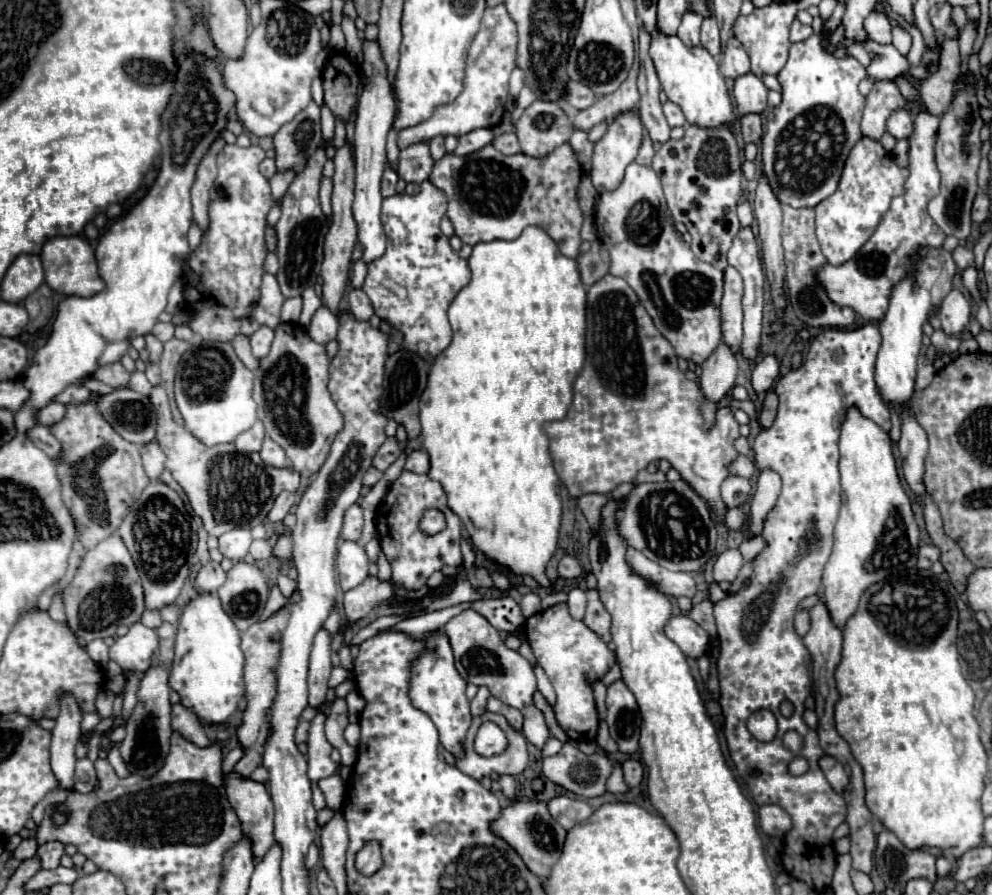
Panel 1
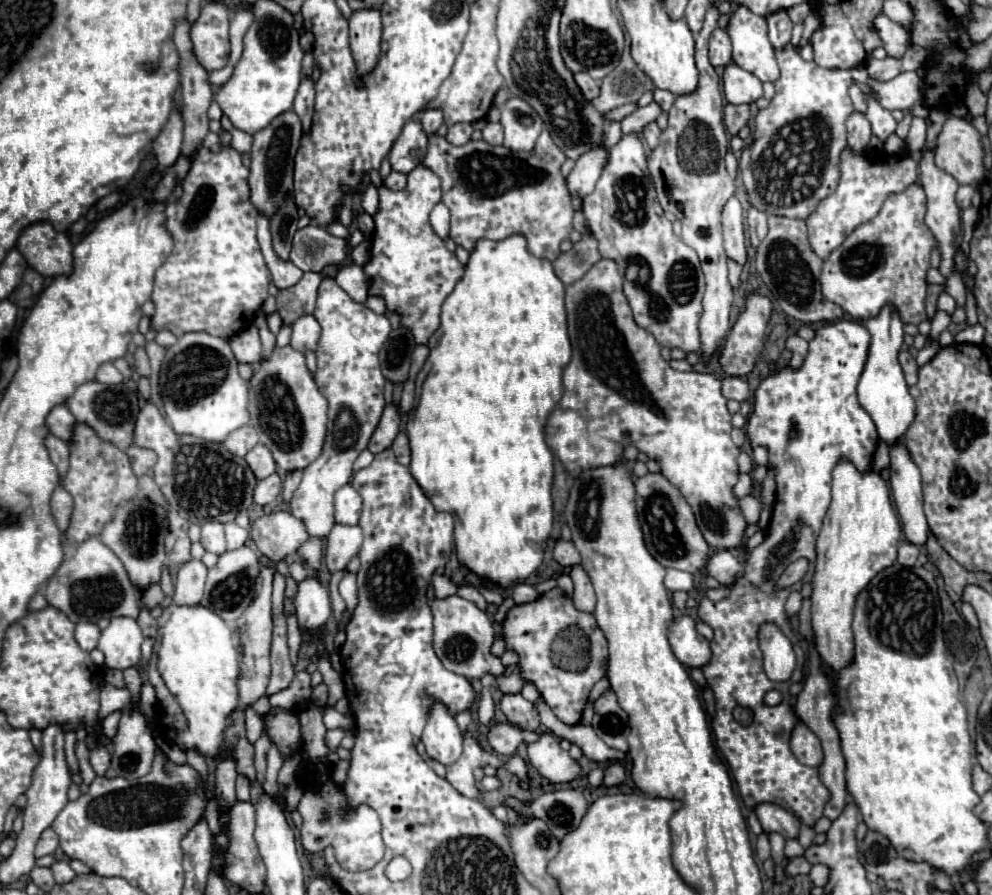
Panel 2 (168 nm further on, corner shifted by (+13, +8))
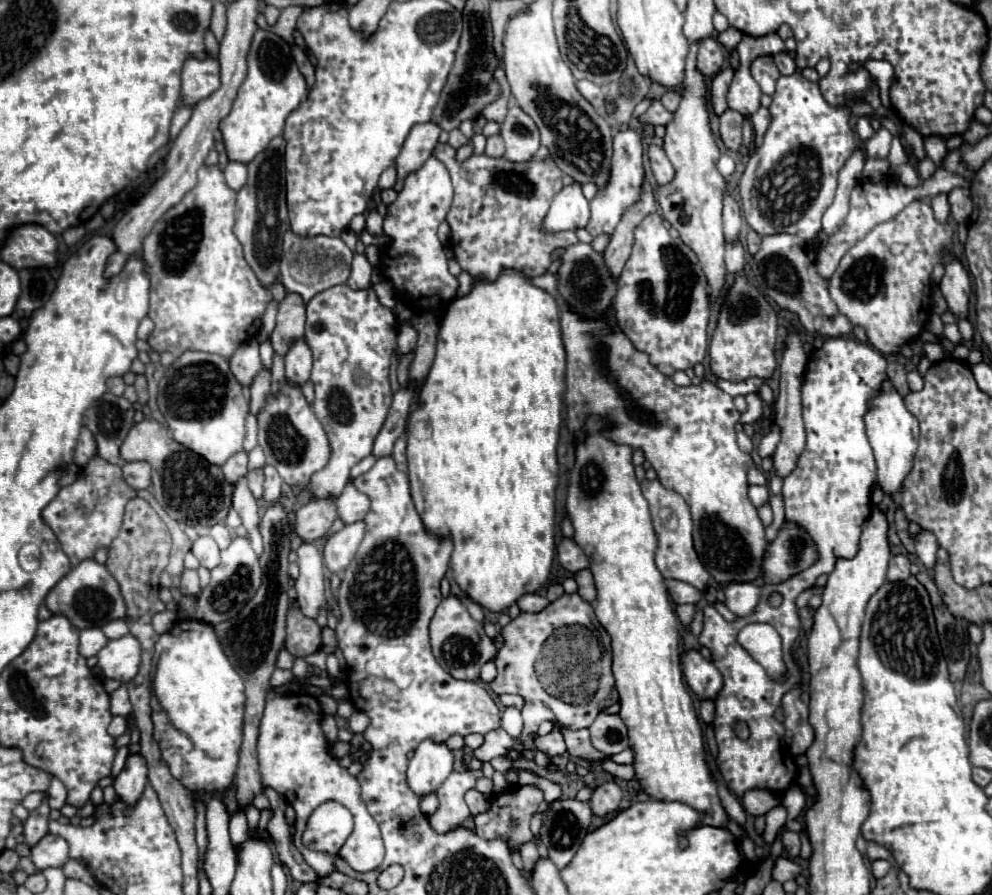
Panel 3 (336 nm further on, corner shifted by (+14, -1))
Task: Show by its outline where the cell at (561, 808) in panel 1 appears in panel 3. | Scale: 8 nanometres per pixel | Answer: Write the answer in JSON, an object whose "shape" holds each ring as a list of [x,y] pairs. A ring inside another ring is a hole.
{"shape":[[[557,799],[553,803],[549,803],[547,811],[543,813],[543,825],[541,825],[541,841],[545,843],[547,851],[549,851],[549,859],[563,869],[565,865],[569,865],[569,861],[573,859],[575,851],[579,849],[583,837],[589,831],[591,825],[591,807],[587,803],[581,803],[577,799]]]}

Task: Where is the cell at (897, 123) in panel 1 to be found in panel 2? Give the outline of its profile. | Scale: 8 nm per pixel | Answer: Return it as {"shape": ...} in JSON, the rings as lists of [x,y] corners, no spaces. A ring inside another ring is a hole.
{"shape":[[[868,98],[868,112],[866,118],[870,120],[872,126],[872,134],[878,136],[880,140],[886,140],[894,130],[896,130],[896,120],[892,118],[890,110],[882,108],[874,98]]]}

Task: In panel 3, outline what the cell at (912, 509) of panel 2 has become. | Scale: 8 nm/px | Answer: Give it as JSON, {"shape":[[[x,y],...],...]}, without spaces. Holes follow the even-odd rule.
{"shape":[[[921,529],[917,535],[915,535],[915,555],[919,557],[919,561],[931,569],[935,565],[935,553],[937,553],[939,545],[937,545],[937,539],[931,531],[927,529]]]}

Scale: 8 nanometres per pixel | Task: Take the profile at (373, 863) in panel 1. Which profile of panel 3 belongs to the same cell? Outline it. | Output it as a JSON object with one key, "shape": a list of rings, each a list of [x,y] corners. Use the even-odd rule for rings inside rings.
{"shape":[[[267,693],[267,705],[265,713],[261,719],[259,727],[259,741],[257,741],[257,753],[259,753],[259,771],[261,771],[261,781],[263,787],[273,787],[281,795],[289,795],[291,807],[295,809],[295,845],[305,857],[305,861],[319,873],[319,875],[329,875],[331,873],[331,855],[329,853],[317,853],[309,851],[301,843],[301,833],[307,825],[309,815],[323,803],[323,801],[337,801],[345,805],[353,819],[355,819],[355,829],[349,835],[349,839],[343,845],[345,851],[355,851],[355,861],[361,863],[361,871],[375,871],[383,863],[383,839],[381,831],[377,827],[377,821],[369,815],[365,803],[359,797],[359,783],[355,777],[347,773],[339,765],[335,757],[331,757],[327,739],[321,731],[321,709],[317,703],[317,697],[307,695],[307,693],[289,693],[289,695],[277,695],[277,693]]]}

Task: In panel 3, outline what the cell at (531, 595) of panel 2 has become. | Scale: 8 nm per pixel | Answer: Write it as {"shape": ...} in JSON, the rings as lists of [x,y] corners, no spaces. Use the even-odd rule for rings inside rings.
{"shape":[[[533,593],[533,595],[523,595],[523,597],[517,601],[517,605],[519,605],[519,609],[521,609],[521,611],[537,613],[537,611],[545,609],[545,607],[549,605],[549,601],[547,601],[545,597],[541,597],[541,595]]]}

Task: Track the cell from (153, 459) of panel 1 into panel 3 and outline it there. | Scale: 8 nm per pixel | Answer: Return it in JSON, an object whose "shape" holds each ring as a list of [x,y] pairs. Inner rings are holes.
{"shape":[[[147,461],[123,463],[123,477],[133,489],[147,489],[151,485],[151,465]]]}

